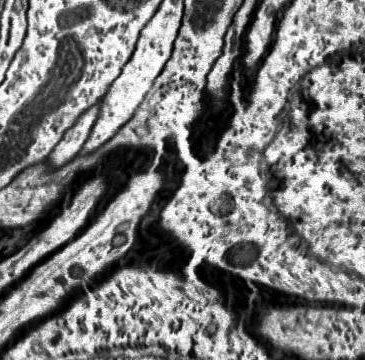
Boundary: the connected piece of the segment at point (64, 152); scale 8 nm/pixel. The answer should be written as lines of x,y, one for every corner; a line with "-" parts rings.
97,102
95,106
91,106
91,108
89,108
85,114
81,114
79,120
77,120
77,122
75,122
75,124
63,134
61,142
57,144
57,148
49,154
49,162
51,162
51,166
59,168
59,166
67,164
73,156
79,154
79,150
83,148
85,140
89,138
91,128
93,128
93,124
95,124
95,120
97,120
99,106
101,106
101,102

